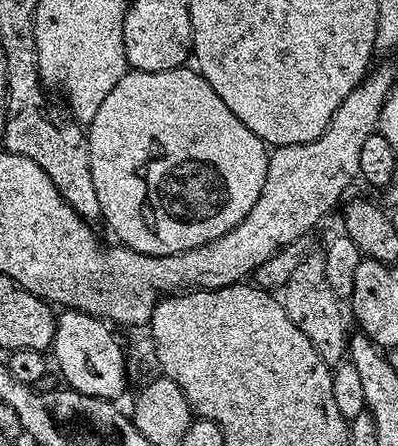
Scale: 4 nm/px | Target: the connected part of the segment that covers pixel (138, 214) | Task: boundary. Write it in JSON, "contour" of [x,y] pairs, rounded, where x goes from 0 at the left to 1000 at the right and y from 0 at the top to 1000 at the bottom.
{"contour":[[[450,152],[442,157],[415,157],[412,161],[362,161],[359,157],[329,155],[271,206],[261,233],[251,233],[241,260],[221,276],[221,307],[226,312],[226,374],[231,377],[231,413],[241,419],[241,439],[251,448],[256,469],[254,496],[276,504],[276,516],[289,525],[304,549],[319,552],[372,574],[422,574],[450,570],[472,556],[492,556],[503,547],[523,547],[563,520],[593,511],[623,475],[633,475],[633,457],[653,448],[653,430],[663,422],[663,395],[673,395],[673,359],[678,348],[666,318],[658,318],[636,300],[593,260],[583,260],[583,242],[533,206],[533,188],[513,179],[487,152]]]}

